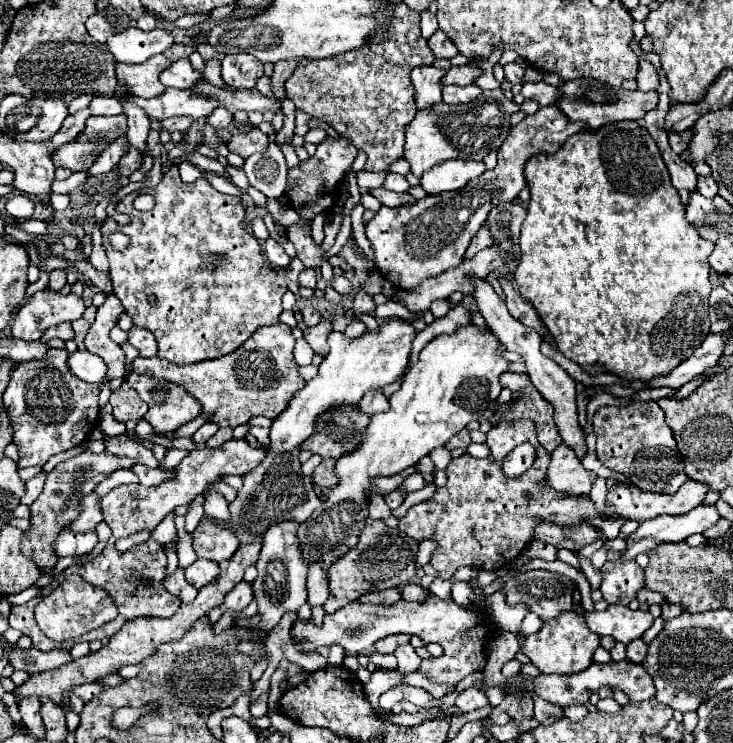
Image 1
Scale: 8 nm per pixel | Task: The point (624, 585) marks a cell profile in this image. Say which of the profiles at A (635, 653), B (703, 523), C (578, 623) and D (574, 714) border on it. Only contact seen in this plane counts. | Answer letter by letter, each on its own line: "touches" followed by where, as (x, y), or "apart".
A: apart
B: touches (627, 560)
C: apart
D: apart

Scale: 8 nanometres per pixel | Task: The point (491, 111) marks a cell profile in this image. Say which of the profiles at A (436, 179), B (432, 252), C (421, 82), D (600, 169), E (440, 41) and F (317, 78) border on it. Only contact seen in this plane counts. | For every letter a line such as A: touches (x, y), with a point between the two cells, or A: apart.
A: touches (450, 159)
B: touches (506, 137)
C: touches (429, 107)
D: apart
E: apart
F: touches (404, 133)

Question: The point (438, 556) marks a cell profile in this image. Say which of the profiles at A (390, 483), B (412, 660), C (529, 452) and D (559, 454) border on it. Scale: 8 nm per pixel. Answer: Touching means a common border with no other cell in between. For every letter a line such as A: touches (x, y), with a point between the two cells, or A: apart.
A: apart
B: apart
C: touches (527, 468)
D: touches (567, 495)

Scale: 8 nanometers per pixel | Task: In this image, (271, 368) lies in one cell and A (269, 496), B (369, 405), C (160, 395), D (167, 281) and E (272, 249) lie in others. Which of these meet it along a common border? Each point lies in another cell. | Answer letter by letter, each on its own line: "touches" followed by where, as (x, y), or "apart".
A: touches (289, 401)
B: apart
C: touches (175, 383)
D: touches (216, 357)
E: apart

